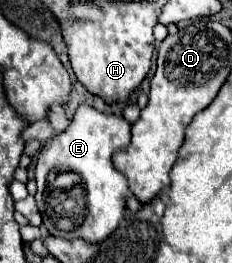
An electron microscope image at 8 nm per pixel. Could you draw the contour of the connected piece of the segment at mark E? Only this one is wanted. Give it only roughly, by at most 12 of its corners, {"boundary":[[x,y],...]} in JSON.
{"boundary":[[80,105],[36,159],[50,235],[100,243],[124,219],[124,117]]}

